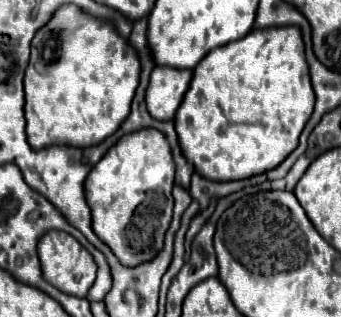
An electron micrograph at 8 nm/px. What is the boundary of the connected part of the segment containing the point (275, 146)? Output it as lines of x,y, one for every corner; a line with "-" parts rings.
266,27
252,29
246,37
214,49
198,63
190,89
176,111
174,123
180,145
194,169
214,181
246,179
280,165
296,147
298,137
314,109
314,89
310,83
310,67
304,55
300,27

